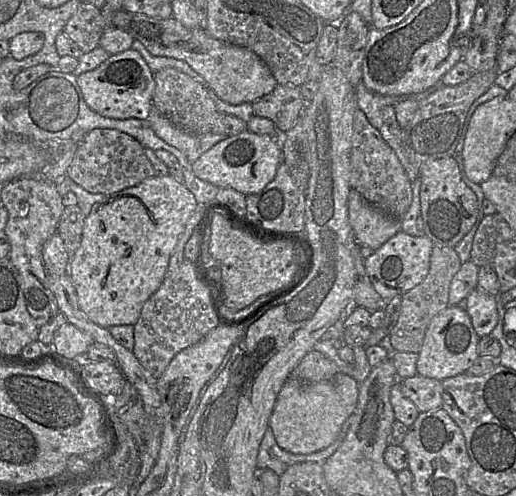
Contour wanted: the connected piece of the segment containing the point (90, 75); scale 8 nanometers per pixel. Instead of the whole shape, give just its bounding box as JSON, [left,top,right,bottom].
[76,49,154,119]

